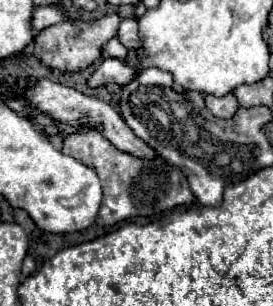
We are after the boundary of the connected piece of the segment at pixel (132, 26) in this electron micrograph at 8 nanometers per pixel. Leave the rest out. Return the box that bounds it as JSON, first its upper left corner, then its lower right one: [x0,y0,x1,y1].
[117,18,143,50]

